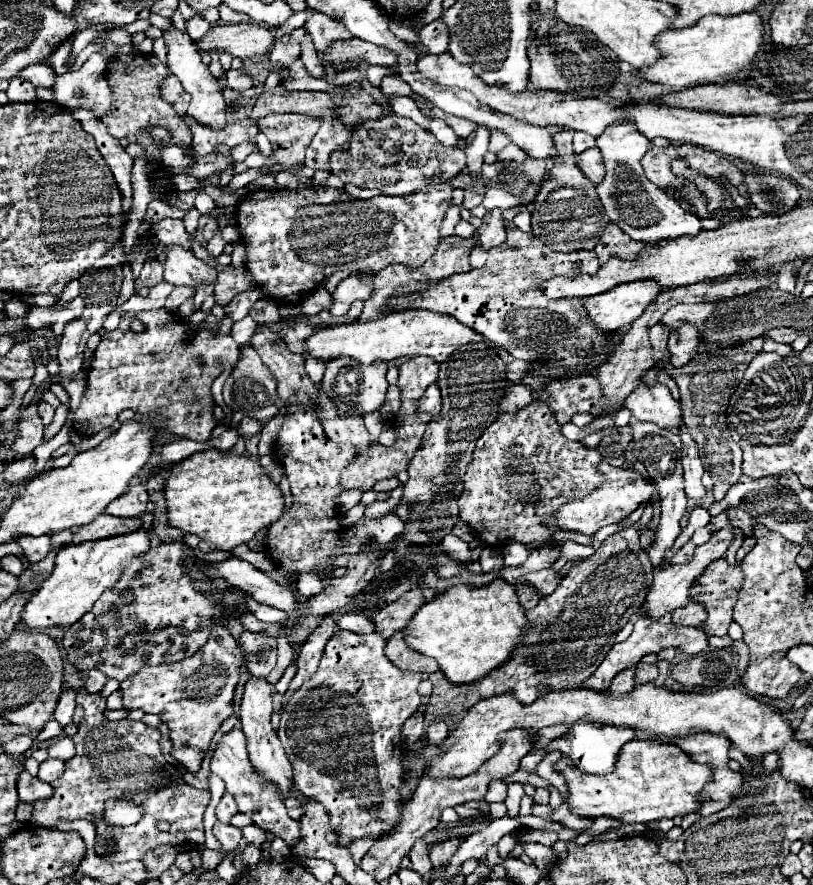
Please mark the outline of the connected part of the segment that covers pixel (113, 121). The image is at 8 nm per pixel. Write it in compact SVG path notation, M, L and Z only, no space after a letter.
M153 53L137 55L130 64L116 62L108 66L110 76L108 82L114 90L114 108L102 116L102 122L108 126L108 132L112 132L114 138L128 138L136 136L137 142L141 144L146 152L146 160L149 164L161 164L161 148L146 130L150 126L164 126L171 134L173 144L182 148L189 148L192 144L192 132L181 116L160 96L160 80L168 75L167 67L161 63Z

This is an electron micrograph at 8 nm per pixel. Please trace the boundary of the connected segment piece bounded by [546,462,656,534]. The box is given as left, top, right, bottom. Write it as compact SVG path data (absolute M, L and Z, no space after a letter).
M602 462L600 472L606 476L606 480L600 488L596 488L592 494L584 496L582 500L574 500L574 502L568 502L562 508L558 508L548 518L546 524L556 526L560 530L576 530L582 534L596 534L602 526L616 524L620 518L634 512L640 504L648 502L656 492L656 484L652 480L644 478L642 474L638 474L636 470L616 468L616 466L610 466L608 462Z

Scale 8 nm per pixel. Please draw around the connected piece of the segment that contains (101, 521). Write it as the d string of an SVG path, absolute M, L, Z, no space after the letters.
M110 514L98 516L94 524L86 524L86 528L76 528L72 534L72 542L80 544L86 540L100 540L100 538L110 538L126 532L138 530L140 520L138 518L116 518Z

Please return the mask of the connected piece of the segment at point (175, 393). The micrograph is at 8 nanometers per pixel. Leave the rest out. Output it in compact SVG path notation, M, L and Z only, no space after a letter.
M160 308L138 312L138 320L146 326L142 332L130 328L132 320L134 316L124 314L120 326L102 336L88 372L88 388L72 418L72 428L80 436L92 436L100 428L112 426L122 410L134 410L148 416L159 429L206 442L216 426L210 386L224 368L234 366L240 358L240 346L230 336L232 318L224 316L214 326L190 330L190 324L176 312Z

